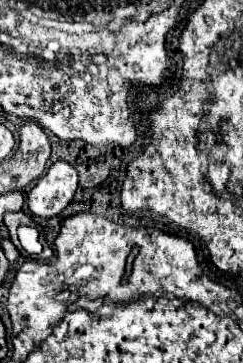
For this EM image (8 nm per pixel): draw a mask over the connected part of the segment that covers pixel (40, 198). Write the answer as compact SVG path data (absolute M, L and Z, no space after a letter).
M57 161L27 193L27 205L35 217L55 217L71 203L77 187L77 169L67 161Z

